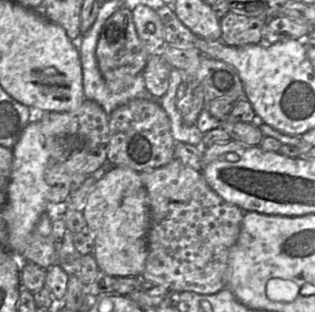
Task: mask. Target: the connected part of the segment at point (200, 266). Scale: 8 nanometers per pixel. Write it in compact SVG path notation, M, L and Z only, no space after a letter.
M174 159L169 164L140 173L147 190L150 206L148 256L141 278L171 291L192 291L197 294L215 294L228 282L229 254L238 241L244 211L227 203L206 182L200 171Z

